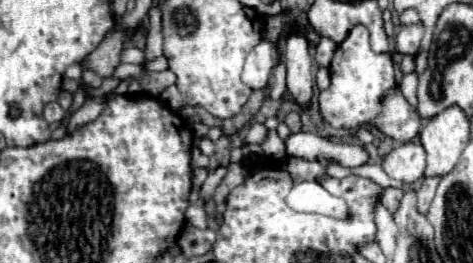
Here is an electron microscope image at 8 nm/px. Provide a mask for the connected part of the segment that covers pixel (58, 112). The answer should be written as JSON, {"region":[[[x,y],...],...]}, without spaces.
{"region":[[[53,101],[53,103],[47,103],[47,105],[45,105],[45,109],[43,109],[43,119],[45,119],[47,123],[61,121],[63,117],[65,117],[65,109],[63,109],[57,101]]]}

